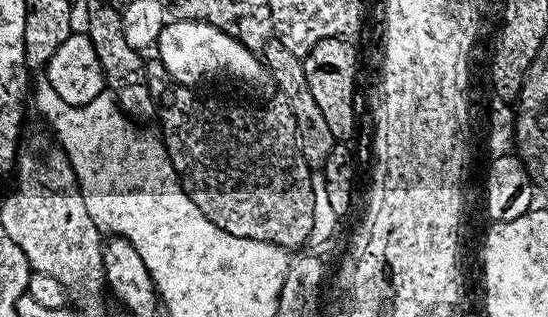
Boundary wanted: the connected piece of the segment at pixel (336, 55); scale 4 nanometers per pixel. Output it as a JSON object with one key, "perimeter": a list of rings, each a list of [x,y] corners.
{"perimeter":[[[325,38],[320,40],[311,50],[305,52],[302,58],[304,76],[308,76],[308,88],[312,88],[312,96],[316,99],[316,105],[320,113],[324,115],[324,121],[328,123],[328,129],[336,140],[350,140],[354,134],[354,125],[358,122],[358,114],[354,111],[354,85],[358,82],[358,54],[354,51],[353,41],[346,38]]]}

